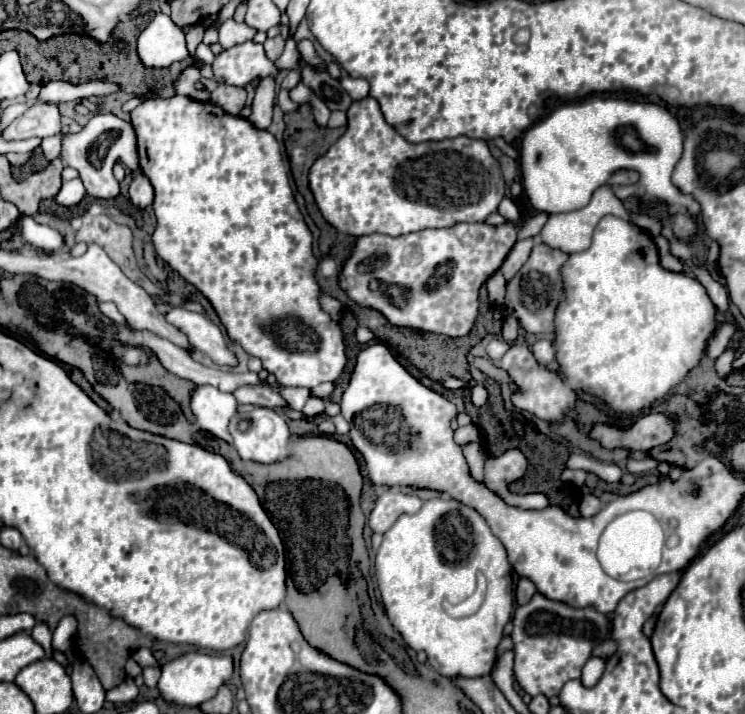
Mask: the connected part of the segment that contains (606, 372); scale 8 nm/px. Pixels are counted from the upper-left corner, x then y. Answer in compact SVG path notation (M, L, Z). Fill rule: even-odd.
M613 215L599 221L587 251L569 255L563 267L563 281L567 301L557 311L557 339L553 343L561 365L559 373L575 391L601 397L617 413L635 415L649 409L653 401L665 399L667 391L699 363L705 343L715 329L715 305L703 285L687 275L665 271L659 265L653 237Z

